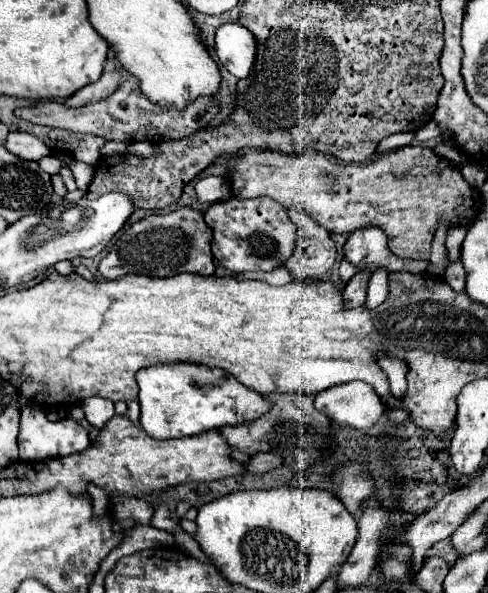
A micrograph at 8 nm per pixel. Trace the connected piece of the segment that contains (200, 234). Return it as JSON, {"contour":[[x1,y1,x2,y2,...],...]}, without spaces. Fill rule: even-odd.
{"contour":[[190,206,176,208,174,212,168,214,150,214,120,232,110,252,102,258,98,270,100,276,106,280,122,278,128,274,168,278,180,272,212,276,214,274,214,258,210,252,212,238,214,234,212,228,208,228,208,224,204,222,204,214]]}

